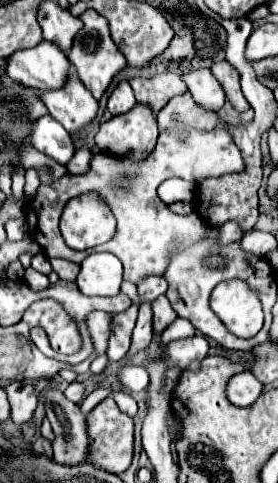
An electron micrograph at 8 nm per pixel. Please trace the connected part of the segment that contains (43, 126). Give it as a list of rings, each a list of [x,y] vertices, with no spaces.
[[[50,115],[34,123],[32,145],[62,165],[66,165],[72,159],[72,153],[76,153],[70,133],[60,123],[56,123]]]

